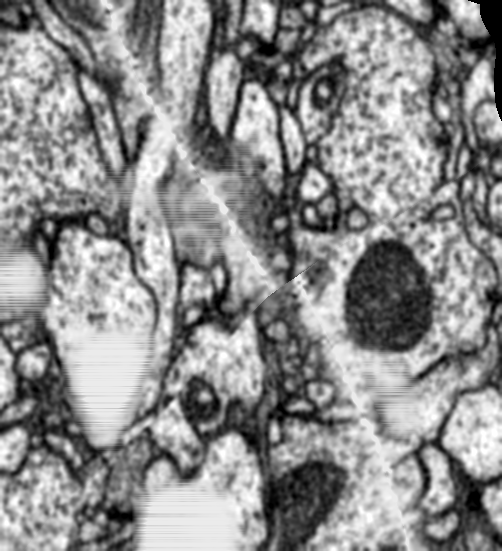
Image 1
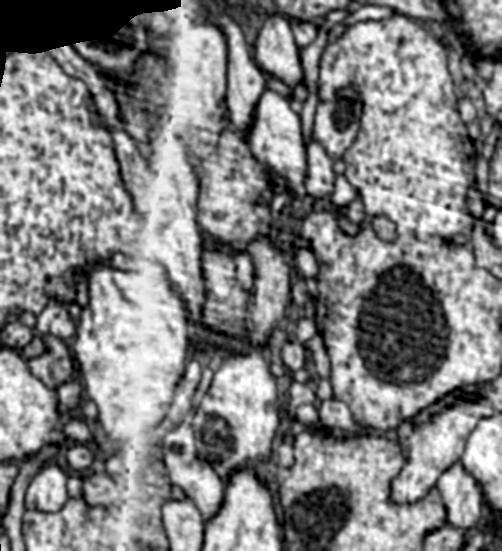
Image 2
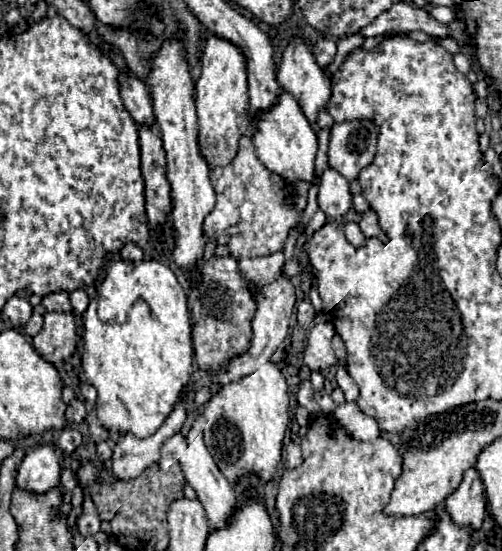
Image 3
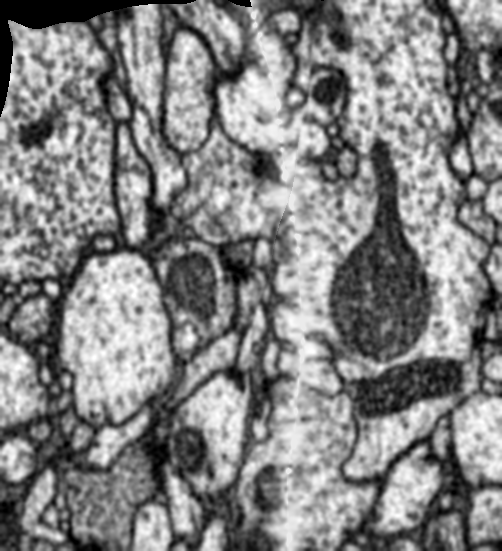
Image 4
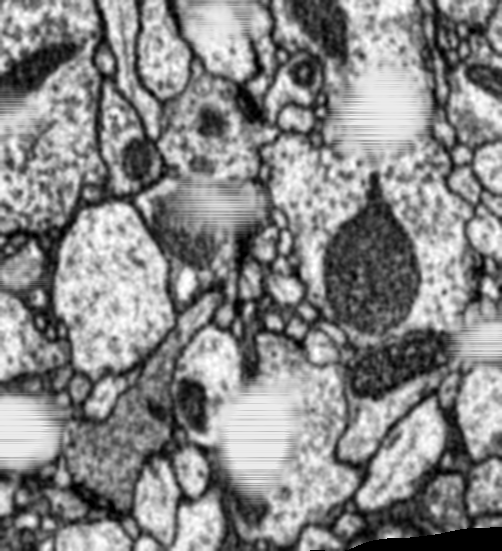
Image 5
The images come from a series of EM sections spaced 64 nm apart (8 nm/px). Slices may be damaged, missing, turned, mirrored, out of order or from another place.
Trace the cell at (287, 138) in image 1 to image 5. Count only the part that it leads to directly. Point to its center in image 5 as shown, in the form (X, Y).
(292, 119)

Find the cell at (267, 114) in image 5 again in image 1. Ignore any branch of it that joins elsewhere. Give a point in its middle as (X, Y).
(320, 95)

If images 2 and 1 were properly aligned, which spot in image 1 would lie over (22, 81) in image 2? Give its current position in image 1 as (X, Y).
(8, 42)

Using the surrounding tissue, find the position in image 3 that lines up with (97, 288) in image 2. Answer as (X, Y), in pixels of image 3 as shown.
(104, 271)

